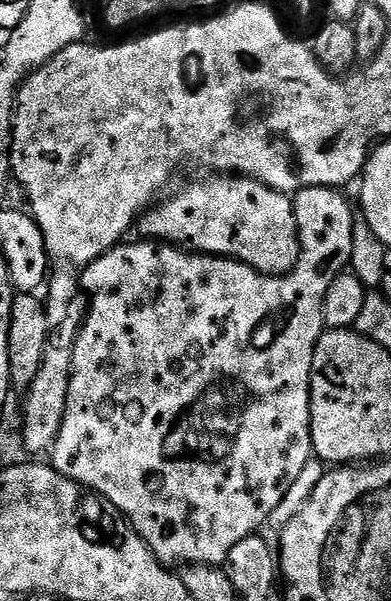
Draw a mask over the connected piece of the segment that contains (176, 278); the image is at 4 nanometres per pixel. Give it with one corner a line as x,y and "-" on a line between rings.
327,185
297,190
293,197
293,210
301,254
295,267
282,277
257,273
241,261
232,261
230,257
210,257
152,239
137,239
134,245
118,243
80,270
80,288
84,292
86,289
93,298
89,301
85,326
81,333
79,329
73,343
75,359
71,387
67,391
67,411
51,450
51,464
64,477
70,477
77,485
110,501
141,536
143,543
147,543
154,557
166,567
173,567
176,561
185,561
181,563
186,566
224,566
227,555
231,555
231,547
254,536
260,530
257,528
268,522
271,511
279,505
279,499
287,495
291,483
295,483
303,467
307,467
314,456
309,430
311,359
317,341
326,328
324,299
328,288
350,268
349,260
353,257
353,209
341,193
344,192

